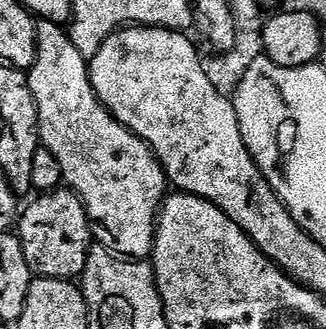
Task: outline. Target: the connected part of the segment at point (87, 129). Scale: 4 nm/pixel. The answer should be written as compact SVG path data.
M37 19L36 60L27 73L28 89L36 103L36 123L40 130L43 147L58 158L62 166L63 183L80 197L91 224L90 232L97 245L111 250L121 258L144 260L151 257L152 245L156 243L156 221L160 205L166 199L170 185L160 160L144 140L140 140L125 124L112 117L108 107L96 97L92 80L88 77L89 61L78 54L78 46L68 37L59 23Z

